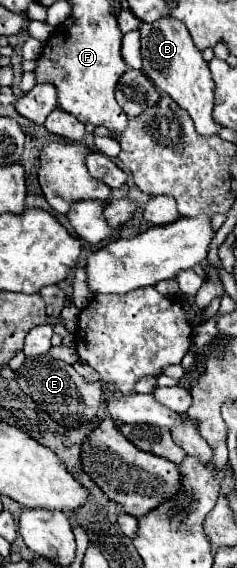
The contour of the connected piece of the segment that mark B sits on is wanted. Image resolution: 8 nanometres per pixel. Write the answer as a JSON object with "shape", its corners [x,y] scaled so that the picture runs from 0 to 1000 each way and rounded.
{"shape":[[[688,28],[654,39],[595,39],[595,102],[603,120],[662,151],[671,162],[713,165],[772,194],[797,197],[823,225],[857,239],[899,239],[932,222],[907,222],[890,208],[890,187],[899,187],[899,137],[882,127],[873,109],[857,106],[848,92],[823,88],[823,77],[806,74],[806,63],[789,60],[789,49],[772,39]]]}

